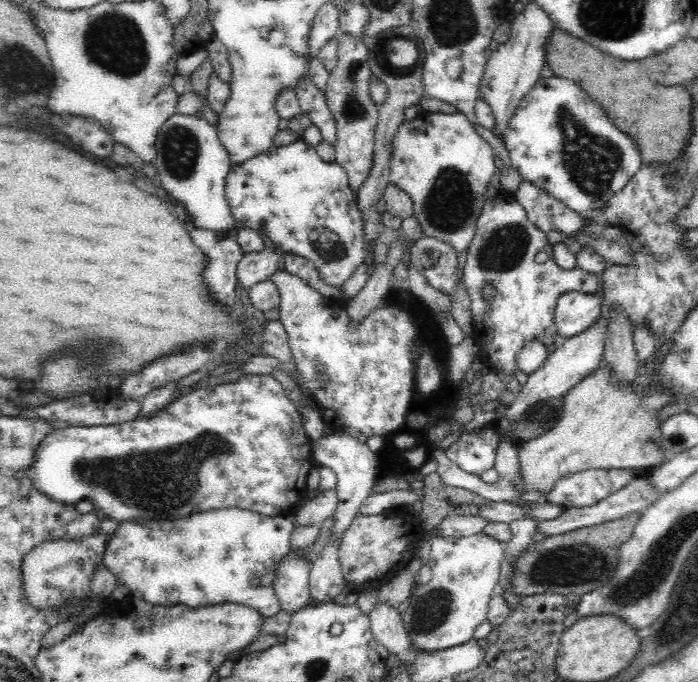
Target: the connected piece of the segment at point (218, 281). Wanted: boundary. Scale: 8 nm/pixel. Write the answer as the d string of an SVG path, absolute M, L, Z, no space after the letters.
M234 231L224 233L216 245L208 252L208 268L206 268L206 284L212 292L212 296L222 304L222 306L234 306L234 285L237 280L237 266L245 253L236 240Z

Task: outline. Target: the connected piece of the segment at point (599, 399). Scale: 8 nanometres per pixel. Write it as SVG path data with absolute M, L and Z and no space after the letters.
M604 362L602 368L598 368L598 372L587 376L586 380L582 380L578 386L572 388L562 398L562 417L554 428L542 436L518 442L516 455L518 455L520 484L515 484L515 490L519 494L540 493L540 500L546 501L550 492L554 492L554 486L561 478L577 472L618 468L636 468L647 471L653 468L664 458L664 448L662 448L662 444L658 443L661 435L658 410L674 400L676 400L676 396L665 393L654 383L645 397L636 396L636 392L631 386L619 388L617 384L613 384L609 369Z

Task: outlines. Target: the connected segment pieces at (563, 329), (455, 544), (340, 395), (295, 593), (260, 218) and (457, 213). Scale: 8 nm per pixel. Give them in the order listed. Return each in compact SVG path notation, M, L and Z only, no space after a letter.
M578 290L562 292L554 306L557 334L570 338L584 332L598 318L602 299L600 294Z
M475 534L466 538L427 537L431 544L429 566L431 580L420 586L409 596L409 606L401 614L403 625L410 639L420 650L444 650L456 645L464 644L473 638L478 626L487 620L489 602L496 584L499 584L499 572L503 557L502 544L496 539Z
M278 270L270 279L281 294L279 320L288 333L287 341L299 380L285 373L300 389L304 387L308 391L310 399L317 404L324 423L332 428L332 432L338 433L349 427L367 437L389 438L391 433L405 430L406 415L414 408L412 396L416 391L414 379L418 360L417 346L421 340L420 329L407 311L392 303L379 305L368 312L368 316L362 316L358 324L353 324L344 297L325 297L303 279L286 271Z
M305 547L291 548L282 560L275 564L272 568L274 571L274 579L271 583L275 595L280 599L281 610L284 612L295 613L304 607L310 598L310 560L306 558Z
M298 140L273 146L268 152L242 162L231 163L224 184L224 196L234 217L235 230L248 228L266 235L278 250L297 254L314 262L321 278L340 288L365 261L365 229L357 192L350 188L346 169L334 161L323 161L311 144Z
M420 111L419 114L409 120L402 121L400 126L398 126L398 130L396 130L396 134L394 134L394 138L392 138L392 150L391 150L391 158L390 158L390 168L388 168L388 180L389 182L394 183L398 188L404 189L413 202L413 215L416 216L416 220L420 222L421 232L423 235L432 236L437 238L438 240L443 240L448 244L452 244L453 247L457 251L467 250L469 244L475 234L476 222L478 220L478 216L482 212L484 206L484 192L486 192L486 186L488 186L488 182L490 182L490 178L495 172L496 166L496 154L495 151L490 145L488 141L485 141L476 131L468 117L464 113L456 113L456 114L444 114L444 113L436 113L430 111Z

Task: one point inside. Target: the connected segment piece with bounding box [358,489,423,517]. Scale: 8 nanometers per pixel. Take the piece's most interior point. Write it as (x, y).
(377, 504)

